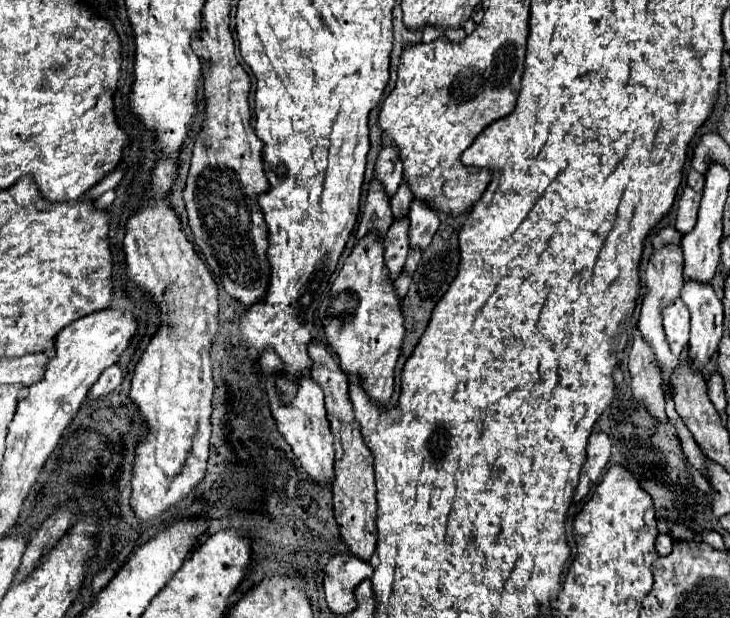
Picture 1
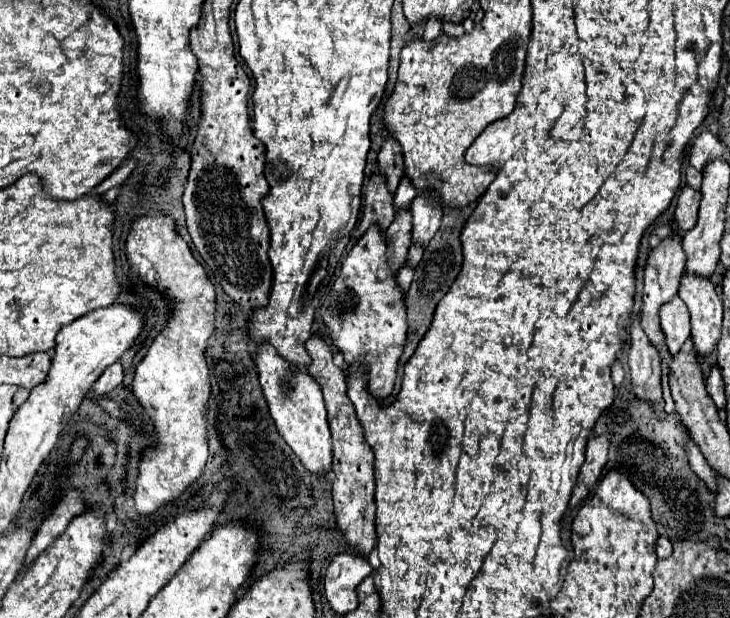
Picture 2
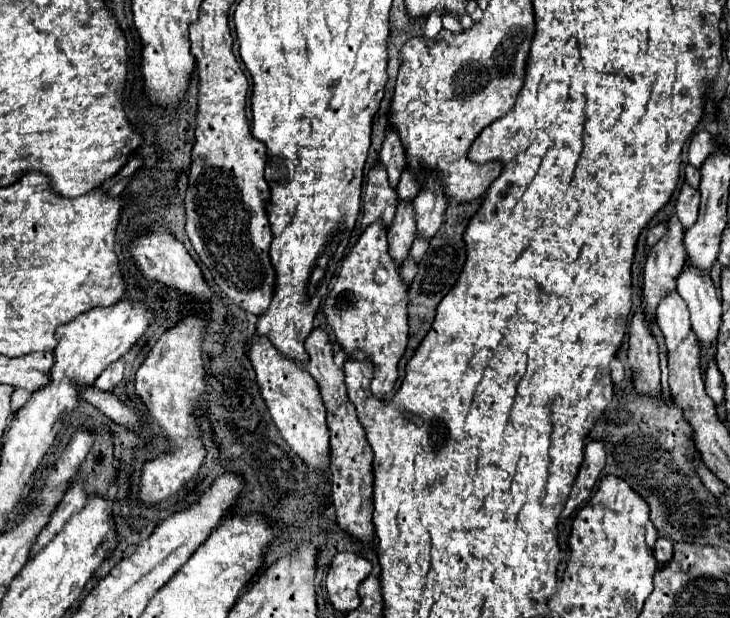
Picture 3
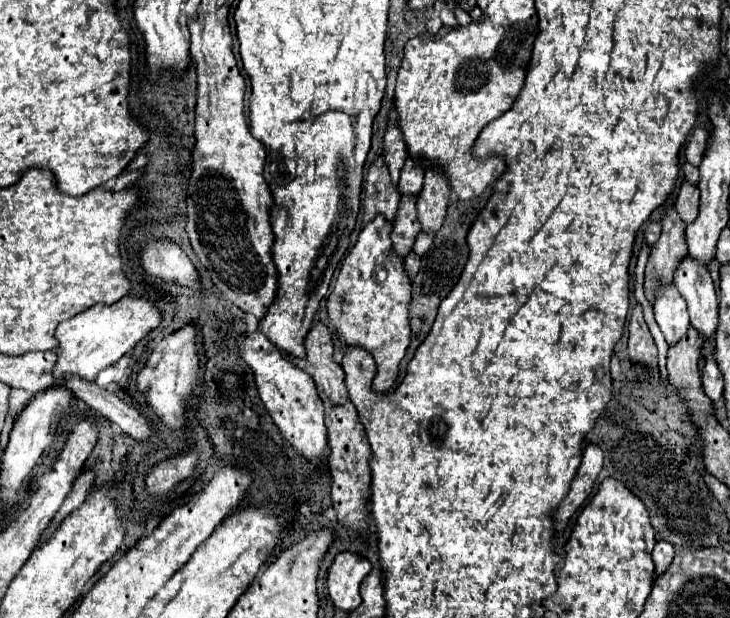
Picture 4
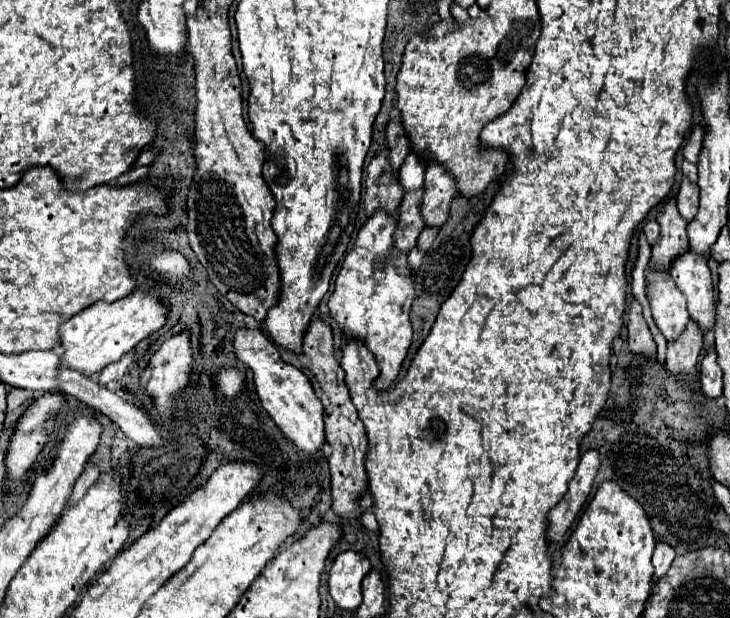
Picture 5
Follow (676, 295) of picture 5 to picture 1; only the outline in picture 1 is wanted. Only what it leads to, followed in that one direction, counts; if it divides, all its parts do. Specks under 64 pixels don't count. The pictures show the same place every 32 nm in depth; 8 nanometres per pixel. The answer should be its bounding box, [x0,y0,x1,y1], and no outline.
[664,298,690,356]

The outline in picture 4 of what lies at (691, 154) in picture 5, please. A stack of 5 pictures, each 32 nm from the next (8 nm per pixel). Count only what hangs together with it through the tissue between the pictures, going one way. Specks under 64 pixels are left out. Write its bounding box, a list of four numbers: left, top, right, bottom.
[686,128,710,166]

